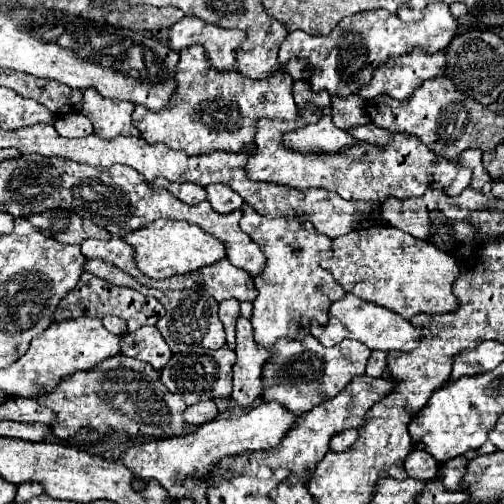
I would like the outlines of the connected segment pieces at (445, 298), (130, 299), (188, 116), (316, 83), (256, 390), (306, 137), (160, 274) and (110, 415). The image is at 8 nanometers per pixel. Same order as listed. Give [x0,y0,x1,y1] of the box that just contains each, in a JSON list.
[[321,225,459,319],[55,273,165,331],[133,45,297,155],[279,3,459,97],[231,317,269,409],[283,115,359,153],[123,219,225,279],[39,355,185,439]]

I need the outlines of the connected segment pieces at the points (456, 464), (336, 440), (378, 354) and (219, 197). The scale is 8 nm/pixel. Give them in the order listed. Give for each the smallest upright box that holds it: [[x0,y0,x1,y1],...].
[[437,457,467,491],[329,429,357,451],[367,351,385,377],[205,185,243,213]]

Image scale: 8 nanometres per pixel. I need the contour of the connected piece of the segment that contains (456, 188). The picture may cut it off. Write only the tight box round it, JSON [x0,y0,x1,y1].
[445,167,471,195]

